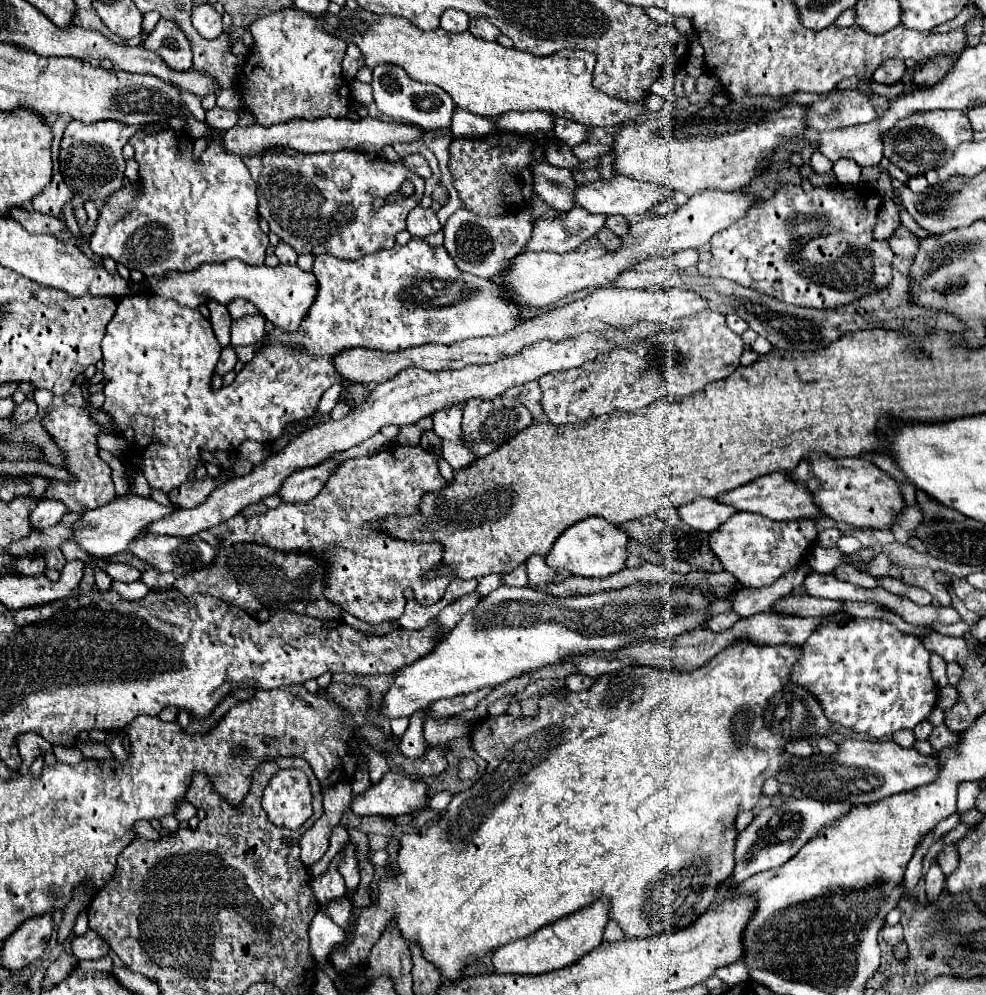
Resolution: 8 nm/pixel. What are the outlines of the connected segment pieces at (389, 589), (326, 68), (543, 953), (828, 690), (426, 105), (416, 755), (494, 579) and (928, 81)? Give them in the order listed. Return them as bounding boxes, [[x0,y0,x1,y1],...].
[[198,445,452,625],[240,7,350,125],[492,899,610,975],[792,619,938,739],[372,65,456,131],[400,711,428,759],[476,573,504,595],[914,57,956,87]]

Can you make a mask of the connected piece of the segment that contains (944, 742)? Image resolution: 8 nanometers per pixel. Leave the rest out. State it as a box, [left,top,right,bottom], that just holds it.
[930,725,960,753]

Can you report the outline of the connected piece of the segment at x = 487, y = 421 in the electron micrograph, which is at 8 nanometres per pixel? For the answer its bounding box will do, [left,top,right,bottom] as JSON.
[462,397,534,457]

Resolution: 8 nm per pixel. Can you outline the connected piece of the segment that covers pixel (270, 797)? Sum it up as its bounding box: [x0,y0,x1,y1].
[262,769,312,829]

